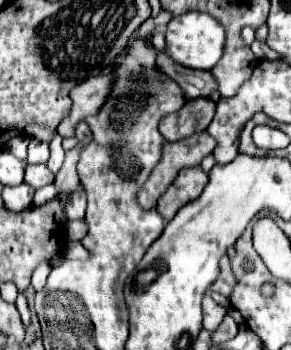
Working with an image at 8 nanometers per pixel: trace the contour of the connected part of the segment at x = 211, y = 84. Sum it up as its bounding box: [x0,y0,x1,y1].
[157,52,217,100]

